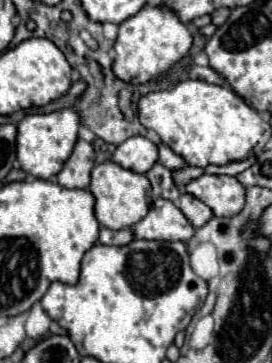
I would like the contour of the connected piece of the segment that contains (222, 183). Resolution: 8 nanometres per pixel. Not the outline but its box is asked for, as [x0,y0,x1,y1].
[185,173,245,217]

